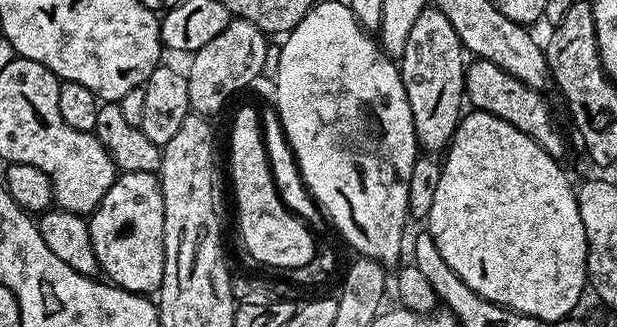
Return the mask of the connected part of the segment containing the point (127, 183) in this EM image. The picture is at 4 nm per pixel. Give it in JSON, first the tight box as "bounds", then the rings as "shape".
{"bounds":[87,170,165,296],"shape":[[[126,170],[118,173],[117,178],[111,184],[111,188],[107,188],[107,196],[103,196],[103,200],[87,218],[91,232],[91,244],[95,248],[100,273],[112,285],[130,290],[132,294],[146,296],[160,291],[163,280],[163,264],[165,263],[164,215],[165,205],[163,204],[161,179],[154,171]]]}

